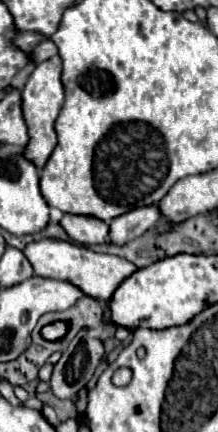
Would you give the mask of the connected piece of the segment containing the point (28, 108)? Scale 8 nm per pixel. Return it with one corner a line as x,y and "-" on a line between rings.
53,56
41,64
37,64
37,68
33,70
33,74
29,76
25,88
23,88
23,116
29,128
29,146
25,156
41,170
45,166
45,162
49,160
55,144
57,144
57,132
55,132
55,120
63,108
63,100
65,100
65,88
61,82
61,72
63,72
63,62
59,56

